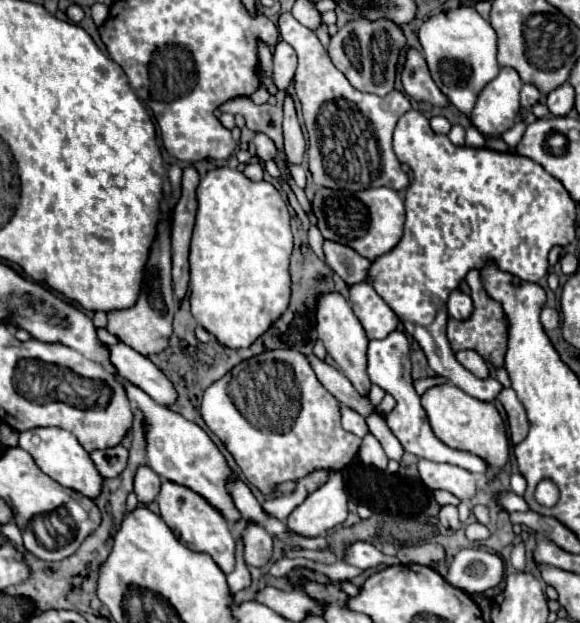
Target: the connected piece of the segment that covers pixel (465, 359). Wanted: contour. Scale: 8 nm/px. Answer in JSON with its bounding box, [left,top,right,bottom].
[455,350,489,378]

